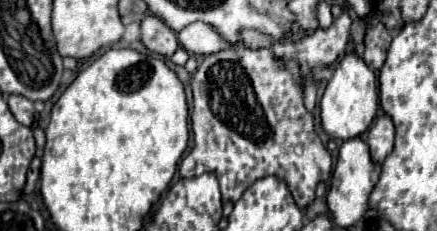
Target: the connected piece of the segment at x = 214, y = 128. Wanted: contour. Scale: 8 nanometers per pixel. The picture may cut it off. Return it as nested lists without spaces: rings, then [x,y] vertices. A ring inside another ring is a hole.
[[[234,44],[204,58],[192,76],[192,94],[194,146],[180,164],[182,178],[214,172],[220,182],[222,202],[238,202],[258,178],[276,176],[288,184],[298,208],[304,210],[314,200],[316,184],[330,176],[332,158],[314,130],[312,114],[304,108],[298,62],[278,62],[268,48],[252,50],[244,44]]]

